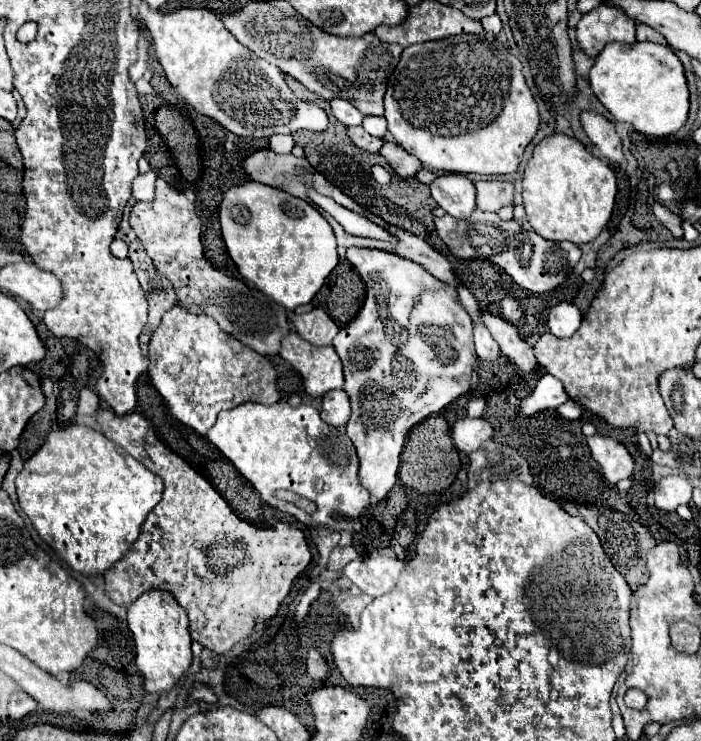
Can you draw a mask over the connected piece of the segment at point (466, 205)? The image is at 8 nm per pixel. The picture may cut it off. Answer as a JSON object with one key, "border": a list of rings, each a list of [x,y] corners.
{"border":[[[446,173],[430,183],[432,199],[452,217],[468,219],[476,209],[476,189],[466,175]]]}

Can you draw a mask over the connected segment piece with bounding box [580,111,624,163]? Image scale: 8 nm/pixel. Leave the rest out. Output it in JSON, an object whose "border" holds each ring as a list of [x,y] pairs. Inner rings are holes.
{"border":[[[582,111],[580,113],[580,123],[586,131],[586,135],[592,139],[592,143],[600,149],[600,153],[612,161],[620,163],[624,159],[622,155],[622,139],[616,133],[616,125],[606,119],[604,115],[596,111]]]}

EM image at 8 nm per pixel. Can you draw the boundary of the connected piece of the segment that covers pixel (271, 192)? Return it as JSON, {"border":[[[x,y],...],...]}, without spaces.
{"border":[[[246,181],[242,185],[232,187],[224,195],[218,217],[226,249],[232,261],[236,263],[240,275],[246,281],[254,283],[264,295],[276,299],[276,303],[280,303],[288,311],[294,311],[298,305],[310,303],[312,297],[318,293],[318,289],[324,285],[324,279],[338,265],[336,237],[328,221],[308,201],[288,195],[286,191]]]}

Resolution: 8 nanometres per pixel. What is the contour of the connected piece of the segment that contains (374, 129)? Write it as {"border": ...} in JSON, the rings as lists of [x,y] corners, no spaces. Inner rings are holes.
{"border":[[[364,117],[364,123],[362,123],[362,127],[370,133],[370,135],[374,135],[374,137],[384,137],[386,135],[386,119],[384,117]]]}

